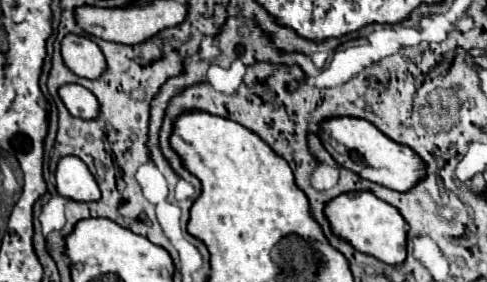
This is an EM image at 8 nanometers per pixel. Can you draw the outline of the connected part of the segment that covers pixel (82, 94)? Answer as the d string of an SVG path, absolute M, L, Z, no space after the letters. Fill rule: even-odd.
M69 83L65 87L59 87L59 97L73 117L95 119L99 113L99 105L97 105L95 95L81 85Z

